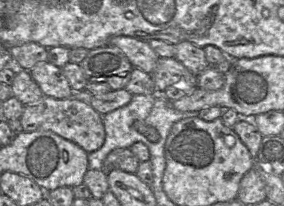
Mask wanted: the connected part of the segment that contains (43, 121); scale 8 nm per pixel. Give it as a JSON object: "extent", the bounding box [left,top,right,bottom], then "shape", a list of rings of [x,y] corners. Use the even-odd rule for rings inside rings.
{"extent":[20,96,105,153],"shape":[[[43,96],[37,103],[24,107],[20,122],[23,132],[50,131],[77,144],[87,153],[98,150],[105,141],[102,115],[89,104],[73,97],[55,99]]]}

